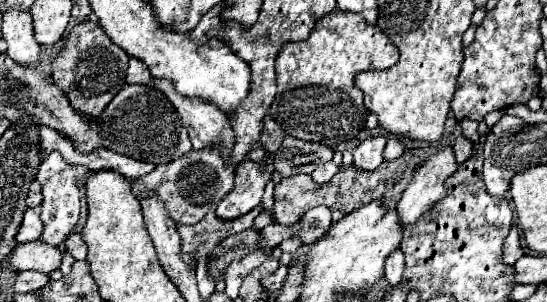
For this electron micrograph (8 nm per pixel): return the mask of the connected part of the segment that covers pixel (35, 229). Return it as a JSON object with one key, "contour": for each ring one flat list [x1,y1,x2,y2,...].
{"contour":[[40,206,28,208,24,214,24,226,18,232,18,242,32,242,40,240,42,234,42,220,40,220]]}

